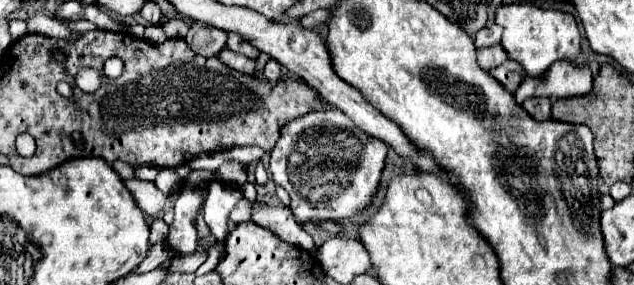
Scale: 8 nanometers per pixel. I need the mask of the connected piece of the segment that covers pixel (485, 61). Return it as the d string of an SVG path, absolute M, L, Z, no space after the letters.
M495 44L495 46L489 46L489 48L479 48L477 50L477 62L483 70L491 70L499 64L503 64L503 60L507 60L507 52L503 52L503 46L501 44Z

